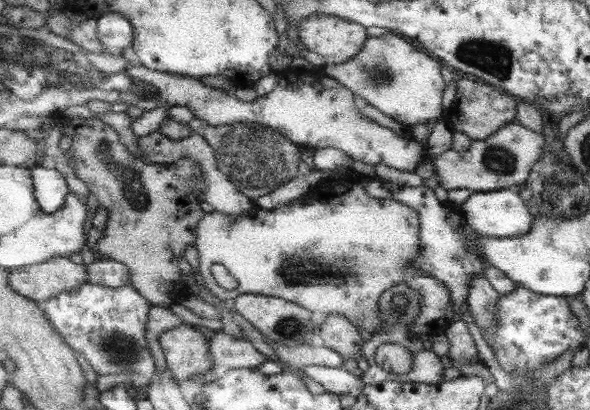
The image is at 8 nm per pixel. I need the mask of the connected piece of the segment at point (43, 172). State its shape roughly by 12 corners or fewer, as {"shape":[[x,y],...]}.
{"shape":[[51,164],[33,166],[33,188],[41,210],[53,214],[69,192]]}

